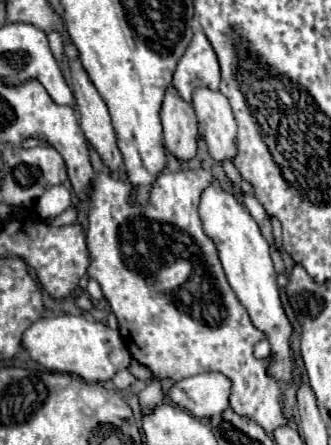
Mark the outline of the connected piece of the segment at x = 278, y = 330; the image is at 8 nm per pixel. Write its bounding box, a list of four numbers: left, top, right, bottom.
[199,184,293,386]

